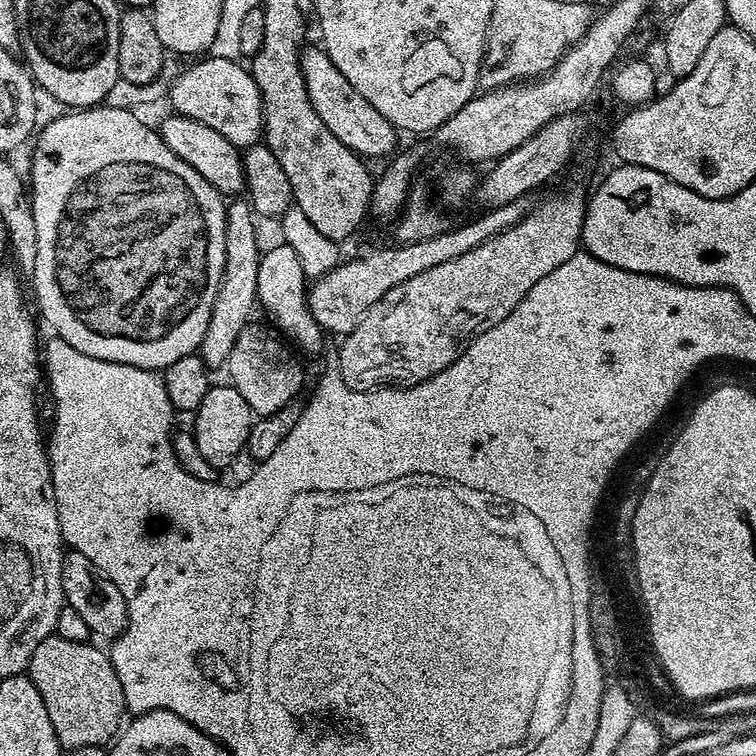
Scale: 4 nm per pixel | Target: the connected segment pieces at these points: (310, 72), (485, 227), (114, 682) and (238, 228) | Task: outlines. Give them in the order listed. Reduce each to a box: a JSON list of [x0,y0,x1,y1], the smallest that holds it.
[[300,47,397,158],[307,196,530,338],[26,635,126,750],[198,198,262,370]]

